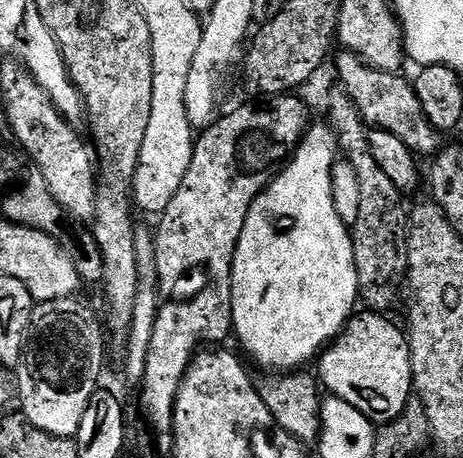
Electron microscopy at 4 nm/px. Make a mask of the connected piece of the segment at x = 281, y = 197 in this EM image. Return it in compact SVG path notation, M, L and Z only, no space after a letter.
M313 124L294 152L289 156L286 164L268 182L268 186L252 200L250 211L246 215L246 223L242 227L240 237L236 241L236 254L232 260L232 333L240 340L240 345L268 371L296 371L308 360L315 358L325 347L332 344L339 335L340 330L348 324L353 316L361 290L358 279L358 271L355 270L354 247L351 246L350 235L347 227L342 223L338 211L334 211L334 199L332 198L332 164L338 159L338 148L335 134L327 124Z

